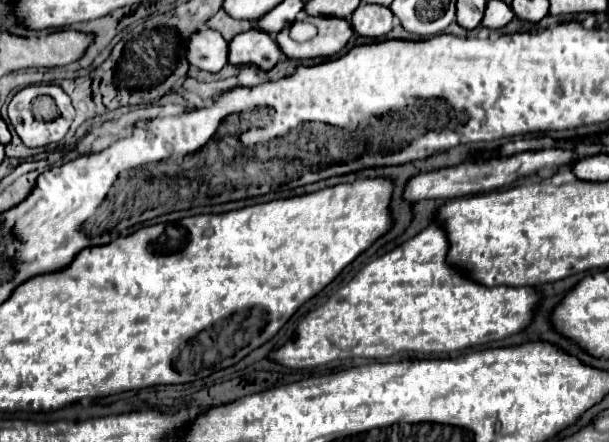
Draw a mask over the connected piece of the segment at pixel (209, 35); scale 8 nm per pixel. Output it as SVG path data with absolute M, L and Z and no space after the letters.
M201 28L187 42L187 62L205 72L219 72L227 64L227 54L225 38L211 28Z

